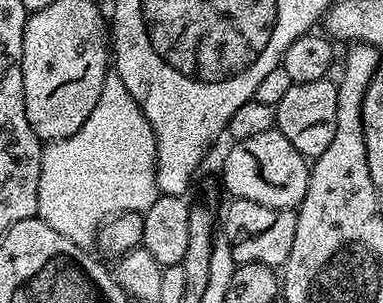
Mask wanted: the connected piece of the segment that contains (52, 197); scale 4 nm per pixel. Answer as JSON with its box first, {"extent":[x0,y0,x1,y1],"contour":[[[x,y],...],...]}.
{"extent":[37,72,161,247],"contour":[[[108,72],[105,83],[101,87],[101,99],[97,99],[97,107],[89,111],[89,119],[81,123],[81,127],[73,135],[60,141],[52,141],[44,148],[41,159],[41,179],[37,191],[39,204],[38,217],[53,231],[65,235],[73,243],[84,247],[96,240],[99,226],[109,217],[118,213],[142,214],[161,196],[159,184],[155,178],[155,128],[145,119],[137,99],[129,95],[125,83],[115,72]]]}

